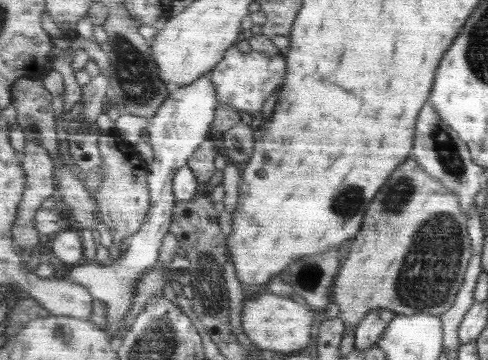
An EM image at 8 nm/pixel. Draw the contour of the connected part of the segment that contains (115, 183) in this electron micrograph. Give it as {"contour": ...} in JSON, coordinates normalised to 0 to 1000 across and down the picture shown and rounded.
{"contour":[[[213,369],[205,383],[205,414],[213,431],[213,456],[205,461],[213,511],[195,544],[211,614],[225,631],[236,672],[244,675],[252,661],[266,664],[305,617],[305,586],[314,572],[305,503],[311,461],[283,419],[281,403],[260,392],[250,369]]]}

